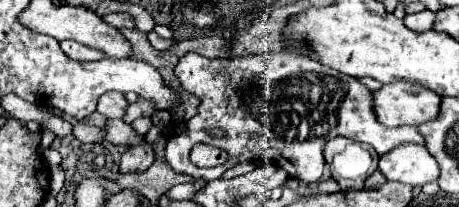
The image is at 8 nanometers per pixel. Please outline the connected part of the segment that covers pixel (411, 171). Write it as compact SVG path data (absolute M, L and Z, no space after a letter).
M405 144L397 146L389 154L379 158L379 170L387 180L397 180L413 188L421 188L427 182L437 182L439 164L425 146Z

